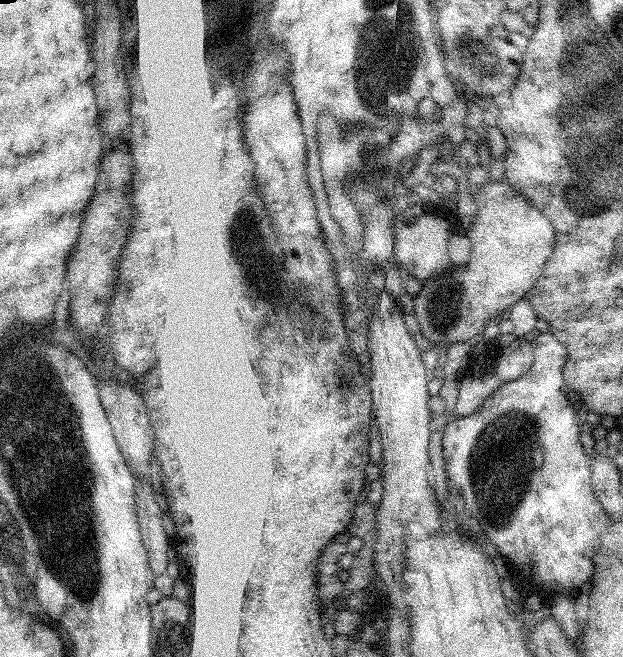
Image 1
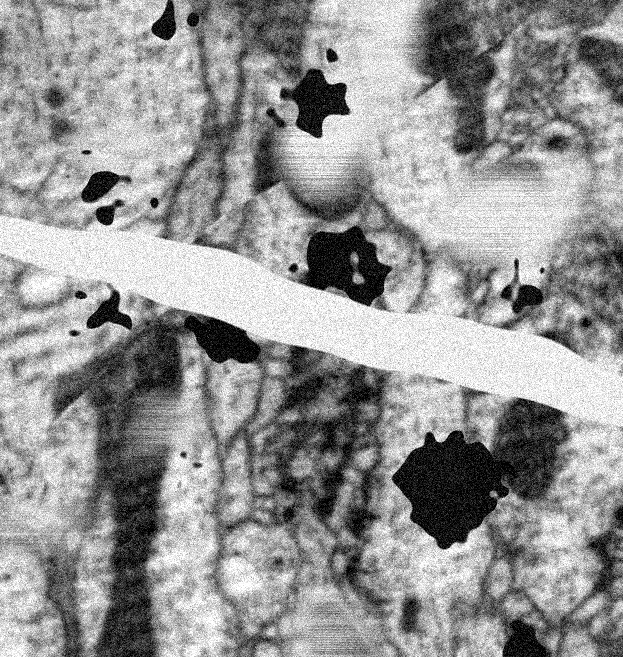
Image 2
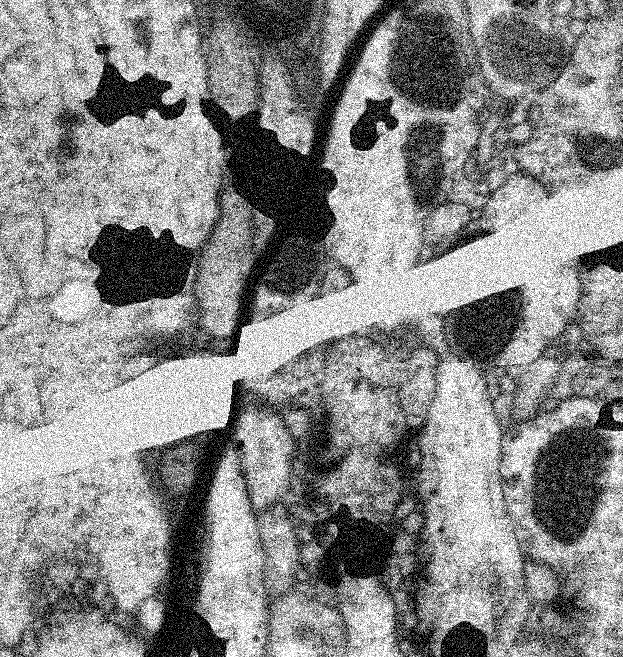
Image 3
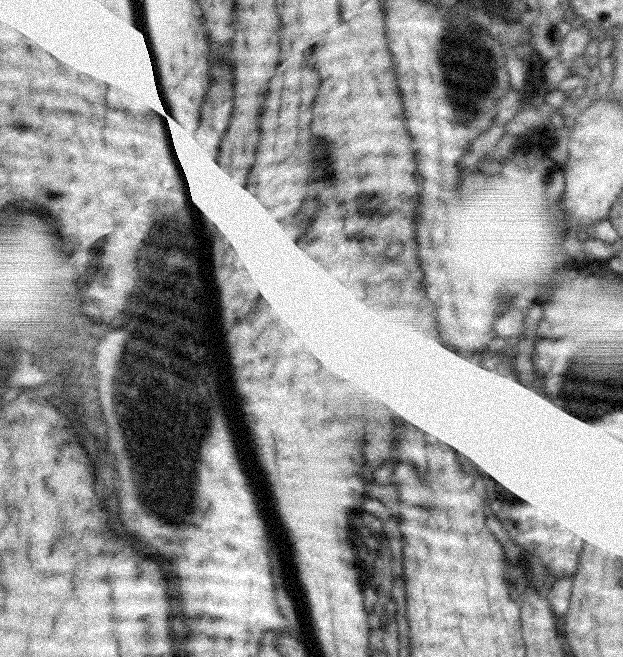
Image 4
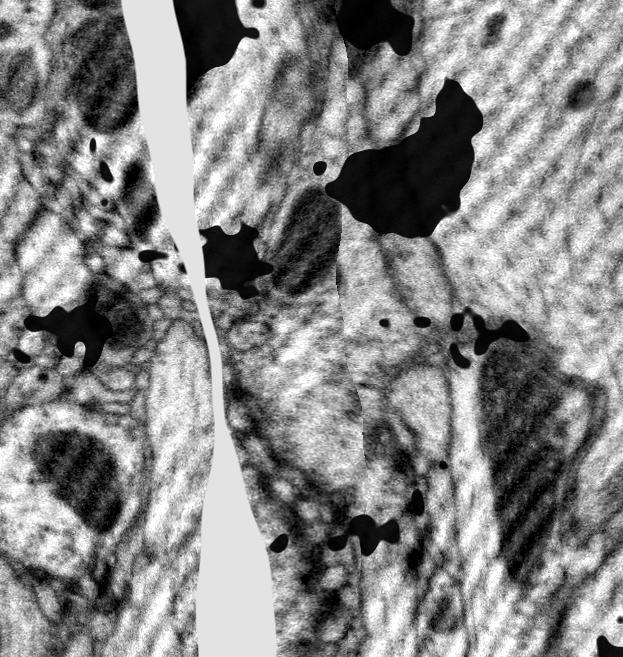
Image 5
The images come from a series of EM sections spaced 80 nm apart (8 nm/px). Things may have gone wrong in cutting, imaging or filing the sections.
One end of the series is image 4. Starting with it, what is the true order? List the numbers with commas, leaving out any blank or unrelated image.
4, 1, 5, 3, 2

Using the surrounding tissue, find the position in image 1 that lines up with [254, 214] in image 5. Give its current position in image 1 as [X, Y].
[297, 204]

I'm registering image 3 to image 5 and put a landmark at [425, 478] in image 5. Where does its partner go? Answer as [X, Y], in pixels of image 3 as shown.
[289, 500]

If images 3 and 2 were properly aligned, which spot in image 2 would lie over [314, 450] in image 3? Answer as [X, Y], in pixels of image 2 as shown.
[286, 376]

